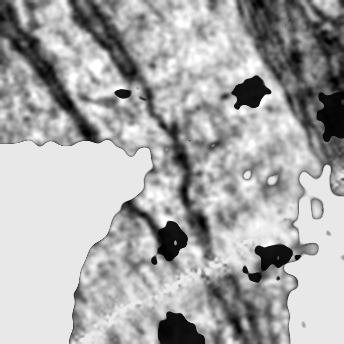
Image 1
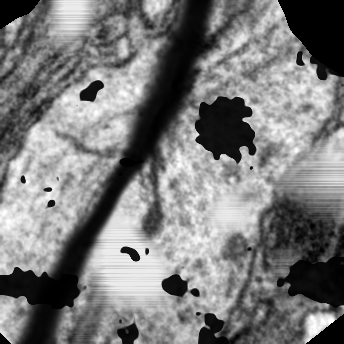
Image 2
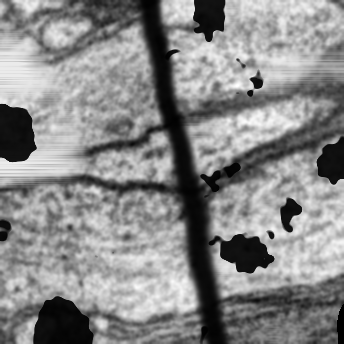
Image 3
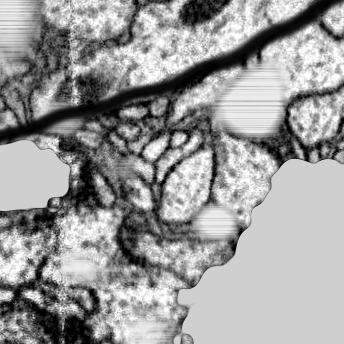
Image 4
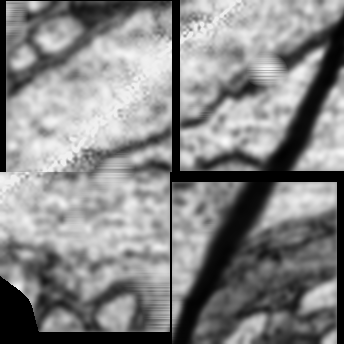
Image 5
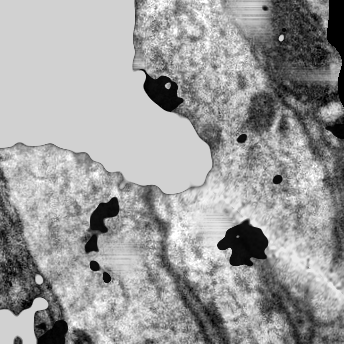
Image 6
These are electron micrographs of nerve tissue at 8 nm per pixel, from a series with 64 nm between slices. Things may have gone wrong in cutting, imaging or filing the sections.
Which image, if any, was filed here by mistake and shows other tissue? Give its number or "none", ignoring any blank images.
4

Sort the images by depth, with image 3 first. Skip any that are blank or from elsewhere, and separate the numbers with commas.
3, 5, 1, 6, 2

